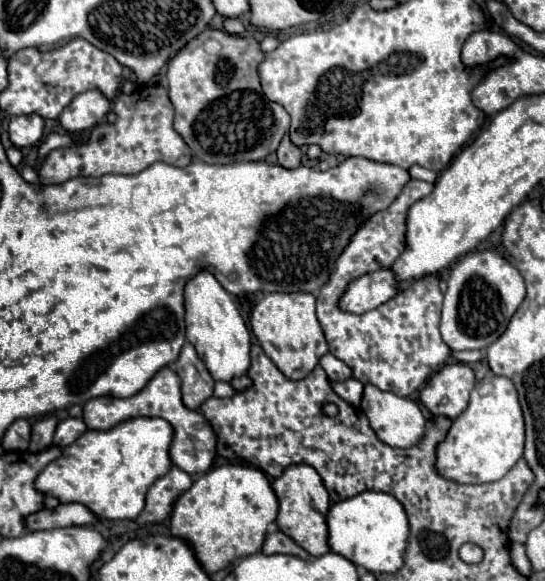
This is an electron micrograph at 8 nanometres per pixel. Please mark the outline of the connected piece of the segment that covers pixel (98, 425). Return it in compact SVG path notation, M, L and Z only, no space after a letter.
M171 367L159 369L159 373L155 373L155 377L133 397L127 397L127 399L95 397L95 399L89 399L83 407L83 421L89 429L111 429L117 423L127 421L131 417L161 417L161 419L167 419L175 429L173 445L171 445L171 451L169 451L171 461L189 475L205 473L205 471L211 469L211 465L215 461L215 451L217 451L215 449L215 445L217 445L215 431L211 429L211 423L203 417L201 411L193 411L193 409L187 409L183 405L181 381Z

